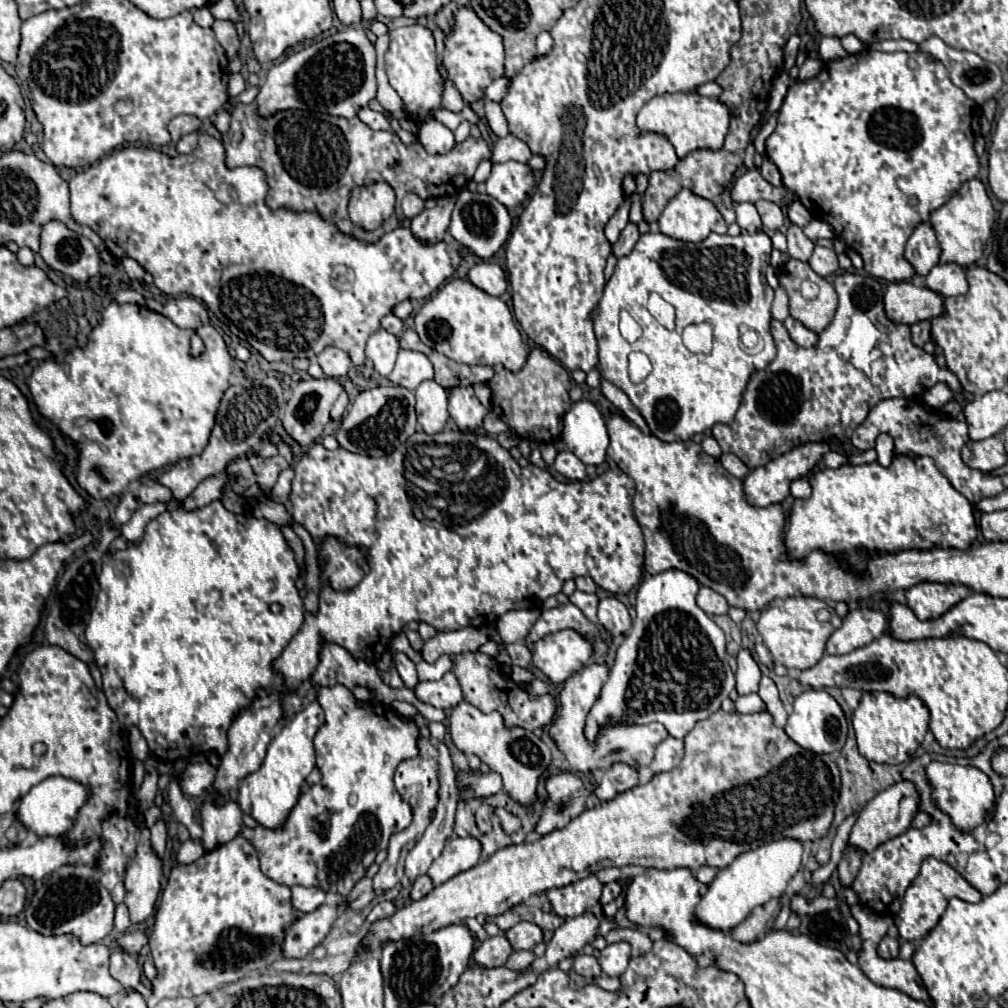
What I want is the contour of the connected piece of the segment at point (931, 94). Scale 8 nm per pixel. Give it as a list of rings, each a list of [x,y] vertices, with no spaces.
[[[864,49],[864,51],[860,51],[856,55],[848,55],[844,59],[826,61],[822,65],[822,71],[818,77],[808,79],[808,81],[794,81],[794,85],[790,85],[790,89],[784,97],[784,103],[780,107],[778,127],[766,139],[766,153],[768,153],[768,159],[778,167],[784,187],[790,189],[794,195],[798,195],[798,199],[810,211],[810,215],[814,219],[822,219],[822,221],[830,223],[836,237],[862,255],[864,269],[872,277],[886,279],[888,283],[908,281],[908,279],[912,279],[914,269],[904,259],[904,247],[906,247],[906,241],[912,235],[914,227],[928,221],[928,217],[934,209],[938,209],[946,201],[950,201],[950,197],[966,181],[970,181],[978,175],[980,165],[978,165],[978,157],[974,153],[974,137],[980,129],[980,115],[982,115],[980,105],[974,103],[970,97],[966,97],[966,93],[952,83],[944,65],[940,65],[938,61],[930,61],[924,53],[920,53],[920,51],[916,51],[916,53],[902,53],[902,51],[900,53],[882,53],[882,51]]]

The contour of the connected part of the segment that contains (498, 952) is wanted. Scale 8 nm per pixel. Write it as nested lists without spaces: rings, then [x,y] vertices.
[[[496,935],[492,939],[486,939],[482,941],[474,953],[472,953],[472,959],[476,965],[480,967],[486,967],[486,969],[494,969],[494,967],[502,967],[508,959],[508,955],[512,953],[512,947],[508,943],[506,937],[502,935]]]

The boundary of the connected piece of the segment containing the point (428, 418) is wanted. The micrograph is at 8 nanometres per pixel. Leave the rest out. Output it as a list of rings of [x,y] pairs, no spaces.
[[[424,381],[416,389],[416,415],[424,433],[444,431],[448,415],[448,393],[436,381]]]

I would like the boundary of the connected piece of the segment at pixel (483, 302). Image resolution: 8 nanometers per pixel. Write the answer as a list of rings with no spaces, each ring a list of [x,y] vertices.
[[[450,279],[434,297],[422,305],[414,321],[416,333],[428,347],[458,363],[490,367],[498,363],[508,371],[518,373],[528,359],[528,349],[514,325],[514,317],[508,305],[500,301],[500,297],[484,293],[466,279]]]

